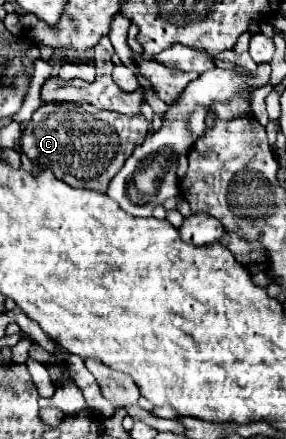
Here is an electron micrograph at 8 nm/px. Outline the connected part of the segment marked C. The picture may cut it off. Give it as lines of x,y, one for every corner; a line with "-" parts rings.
46,103
40,105
24,127
20,147
36,167
50,167
54,175
68,185
106,193
108,183
124,161
144,143
146,131
148,123
142,115
128,117
112,111
98,111
92,105

